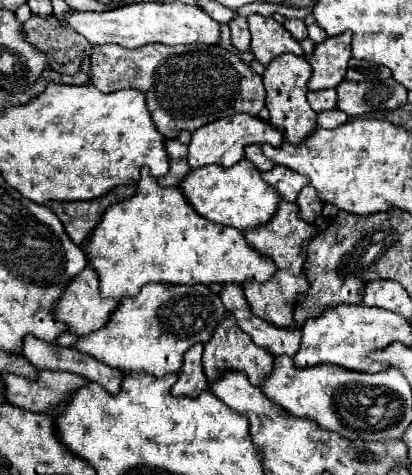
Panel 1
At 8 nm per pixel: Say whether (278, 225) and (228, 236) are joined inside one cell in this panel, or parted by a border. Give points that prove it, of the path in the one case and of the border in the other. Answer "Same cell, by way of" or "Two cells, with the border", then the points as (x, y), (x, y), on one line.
Two cells, with the border (242, 286), (245, 282), (265, 283), (272, 277), (275, 271), (275, 265), (271, 264), (270, 259), (260, 255), (251, 245), (246, 243), (243, 232)

